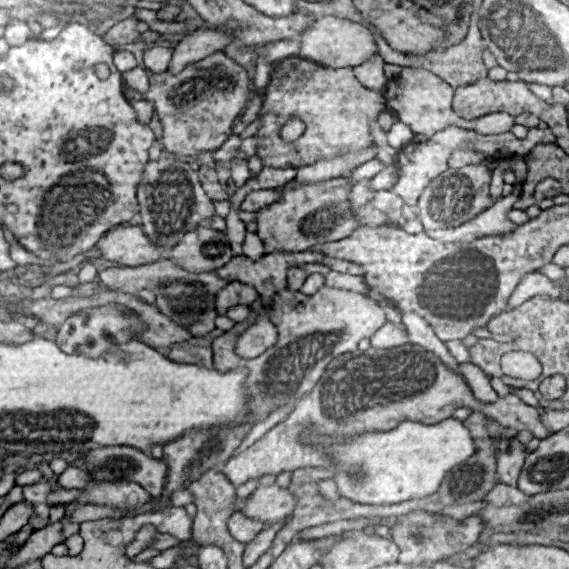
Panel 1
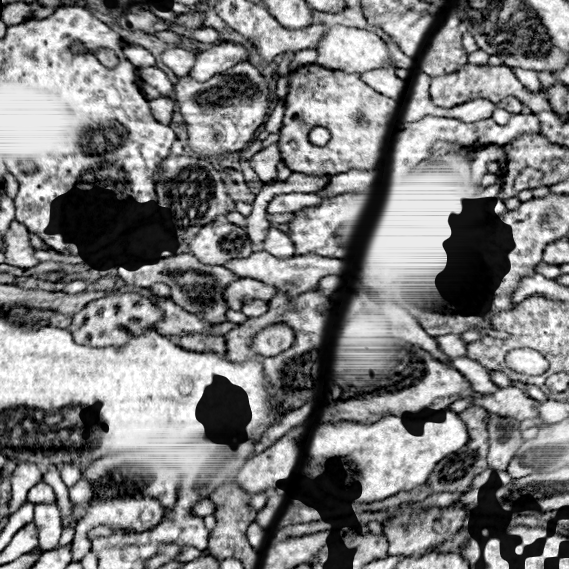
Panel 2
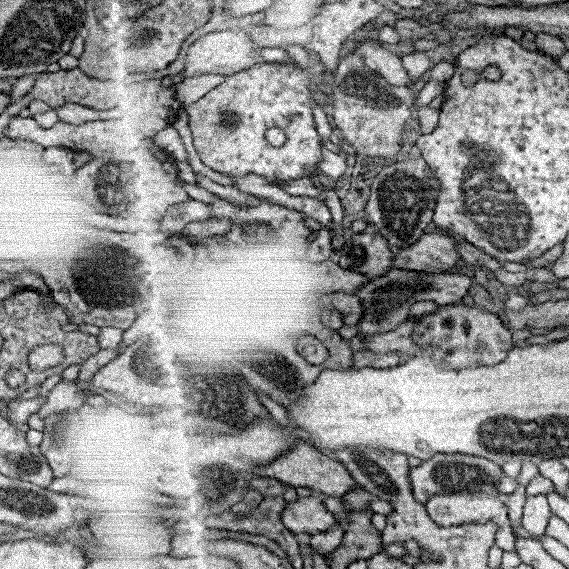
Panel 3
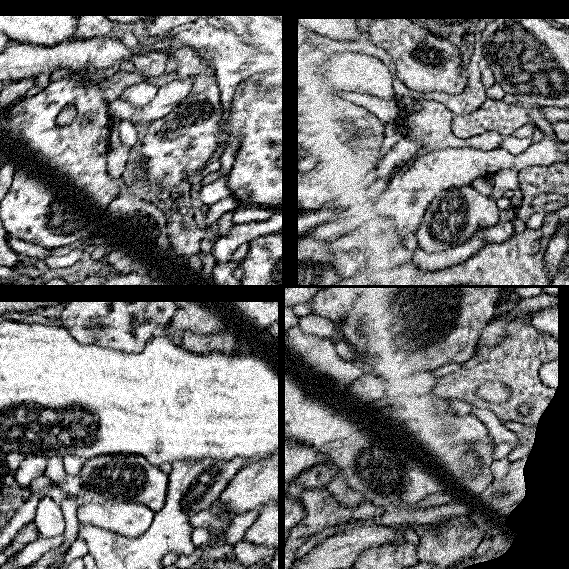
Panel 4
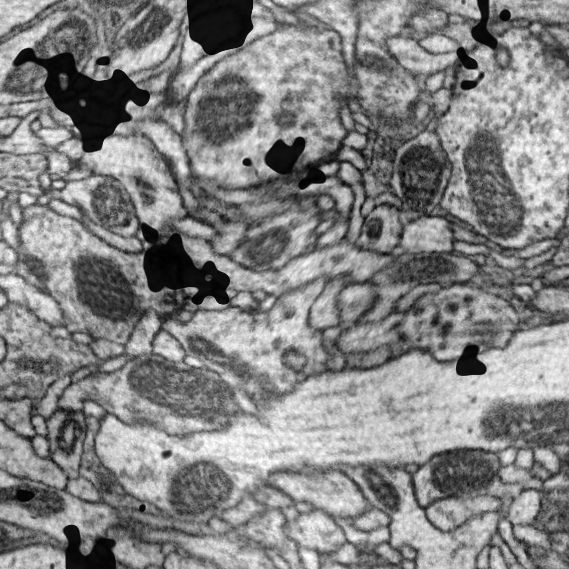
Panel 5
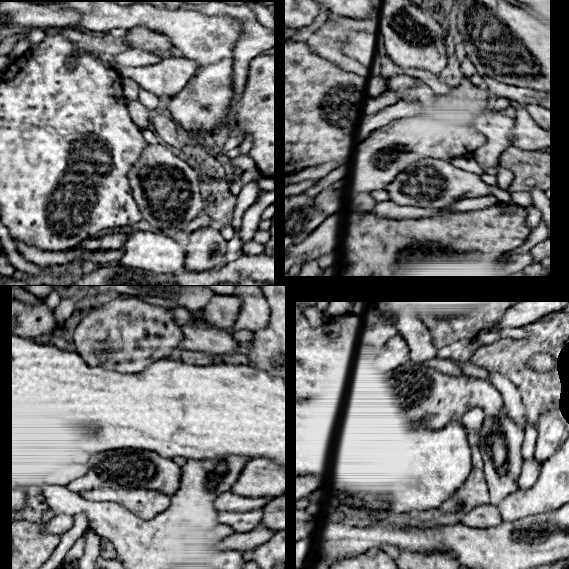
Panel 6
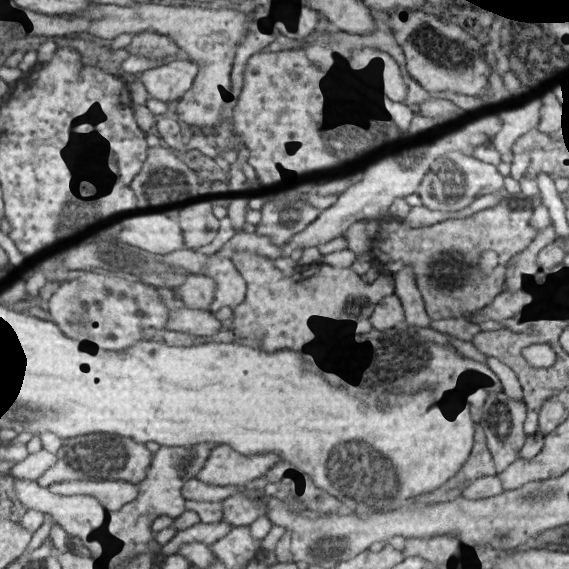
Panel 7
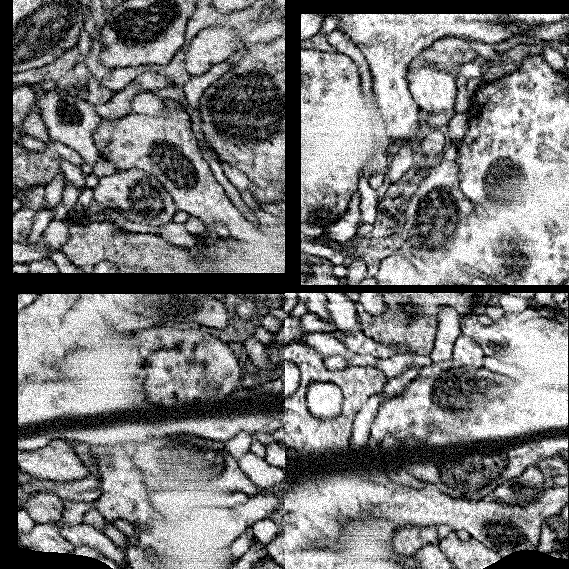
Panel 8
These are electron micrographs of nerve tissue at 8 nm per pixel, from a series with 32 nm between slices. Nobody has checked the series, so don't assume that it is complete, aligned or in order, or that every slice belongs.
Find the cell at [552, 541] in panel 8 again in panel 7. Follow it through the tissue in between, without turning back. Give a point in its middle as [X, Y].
[283, 553]

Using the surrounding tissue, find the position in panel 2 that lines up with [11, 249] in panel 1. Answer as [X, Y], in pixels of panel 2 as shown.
[34, 249]

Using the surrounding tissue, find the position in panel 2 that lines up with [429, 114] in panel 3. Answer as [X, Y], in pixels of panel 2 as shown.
[159, 104]

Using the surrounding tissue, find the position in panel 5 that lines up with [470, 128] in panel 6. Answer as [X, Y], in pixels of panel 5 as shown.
[75, 139]

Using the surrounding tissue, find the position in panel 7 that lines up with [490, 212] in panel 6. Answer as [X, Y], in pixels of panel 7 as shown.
[503, 209]

